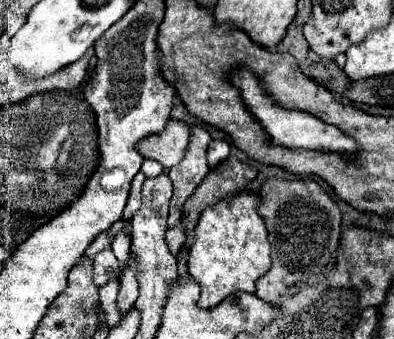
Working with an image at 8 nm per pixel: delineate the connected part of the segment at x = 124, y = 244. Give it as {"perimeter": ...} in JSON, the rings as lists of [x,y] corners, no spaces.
{"perimeter":[[[122,229],[116,233],[116,239],[112,243],[112,251],[120,261],[120,269],[124,269],[124,265],[126,265],[124,261],[128,261],[128,251],[130,251],[130,233],[128,231]]]}

